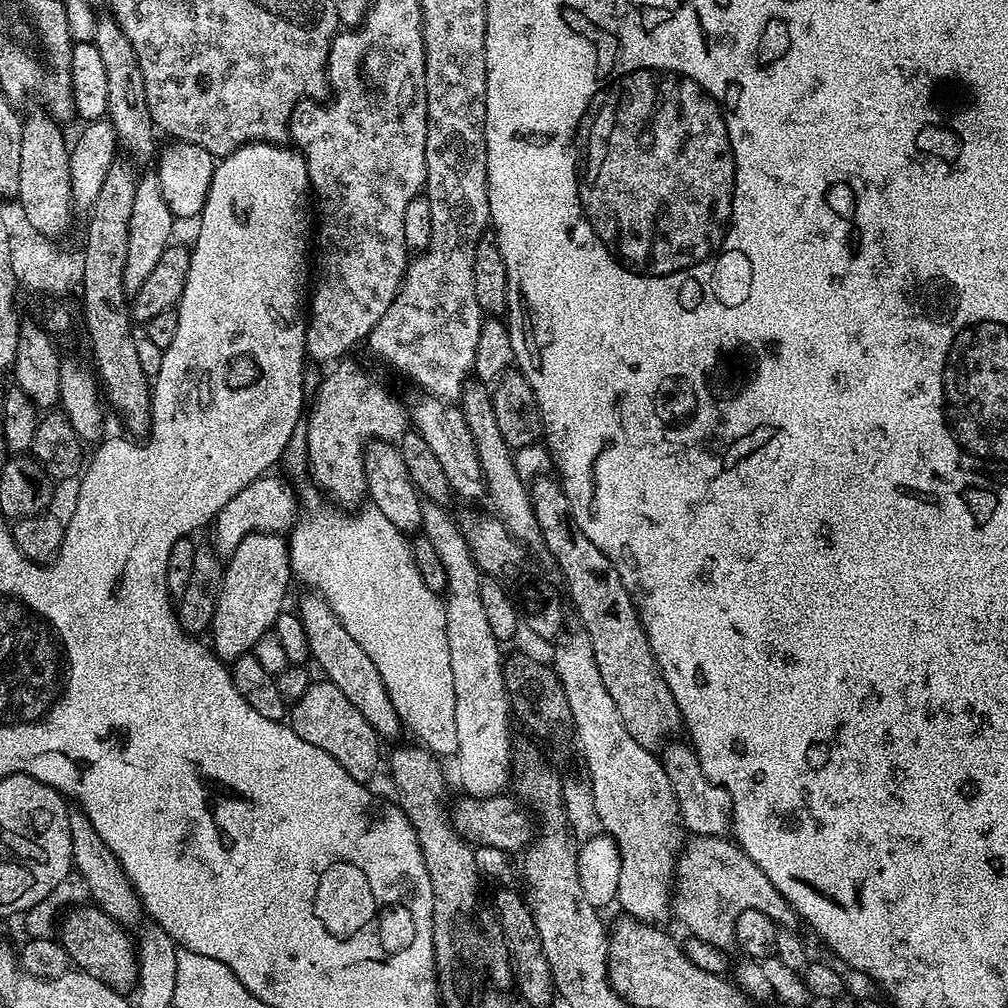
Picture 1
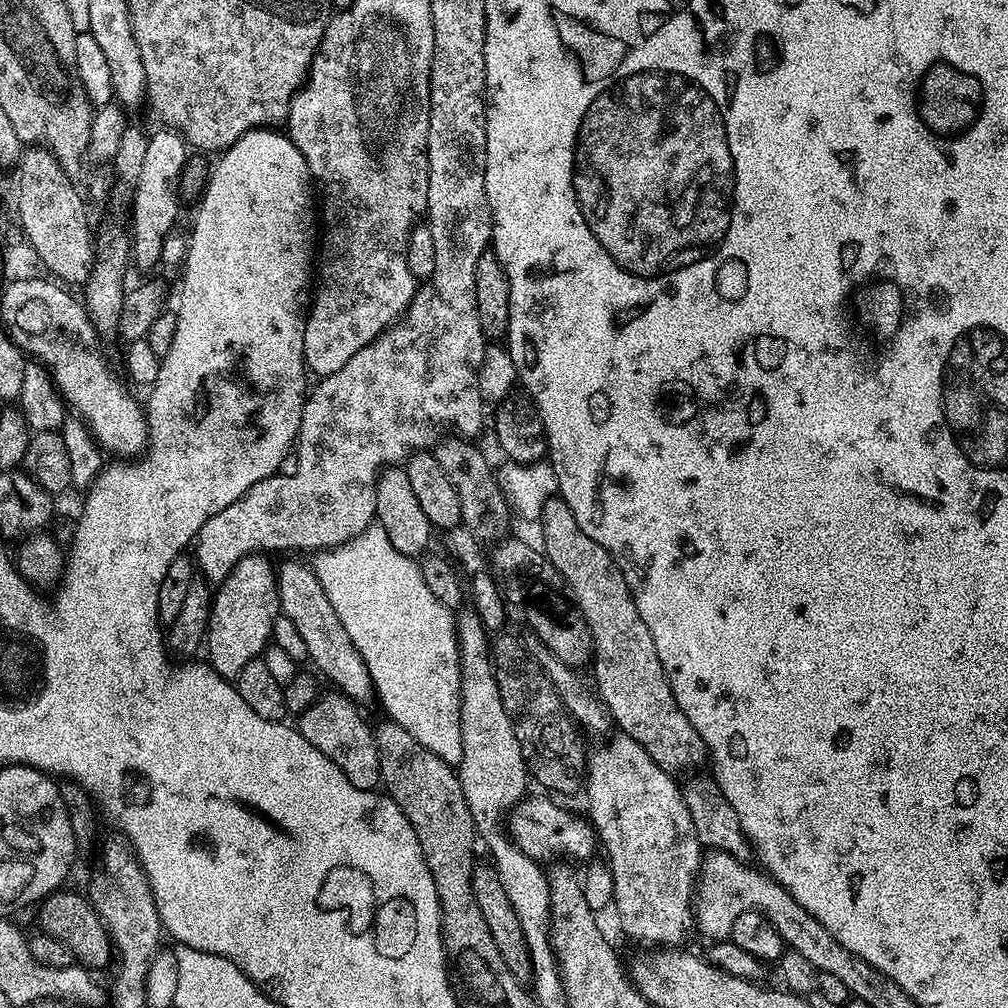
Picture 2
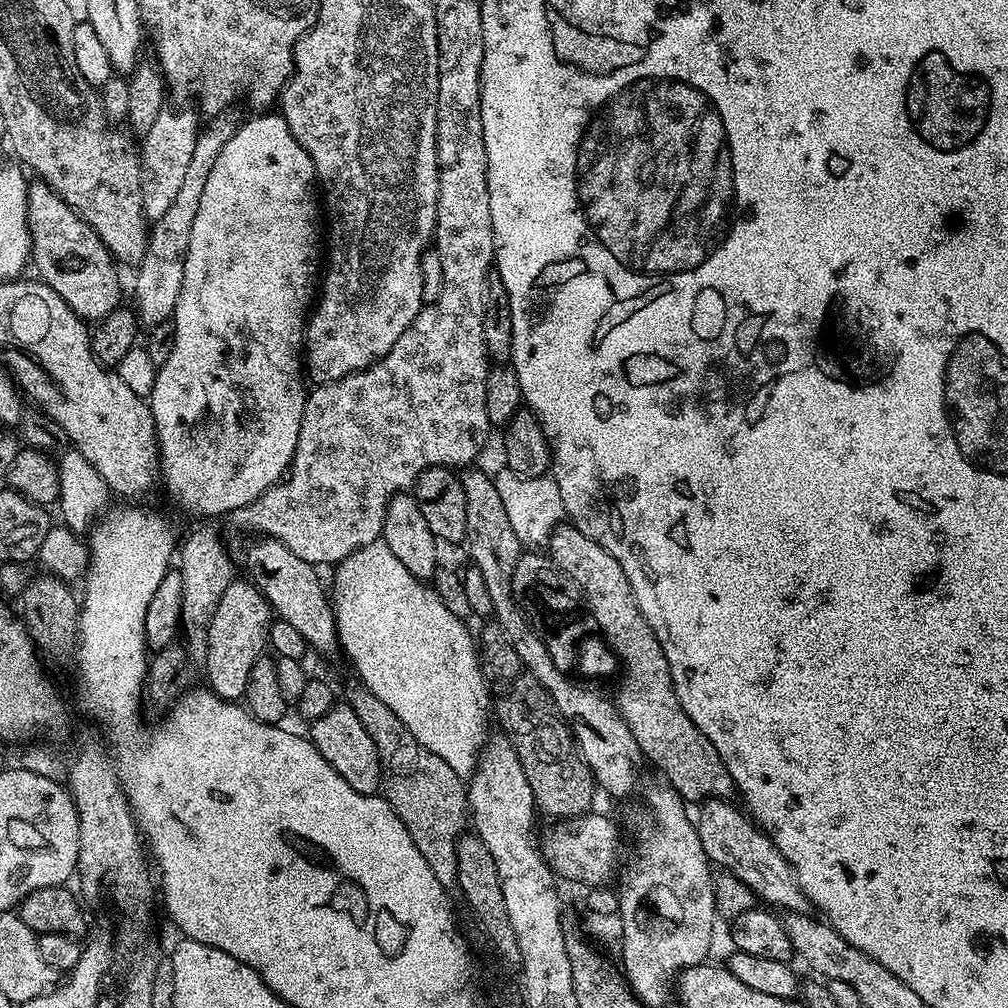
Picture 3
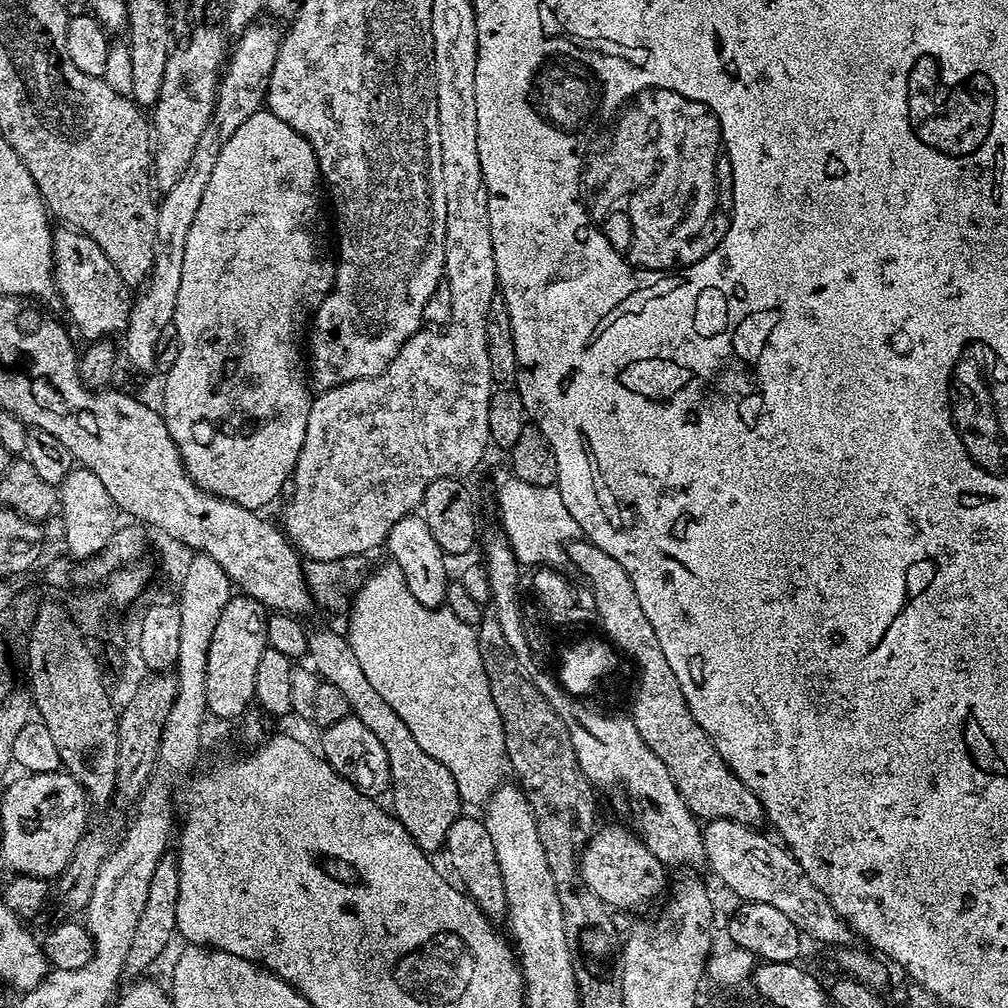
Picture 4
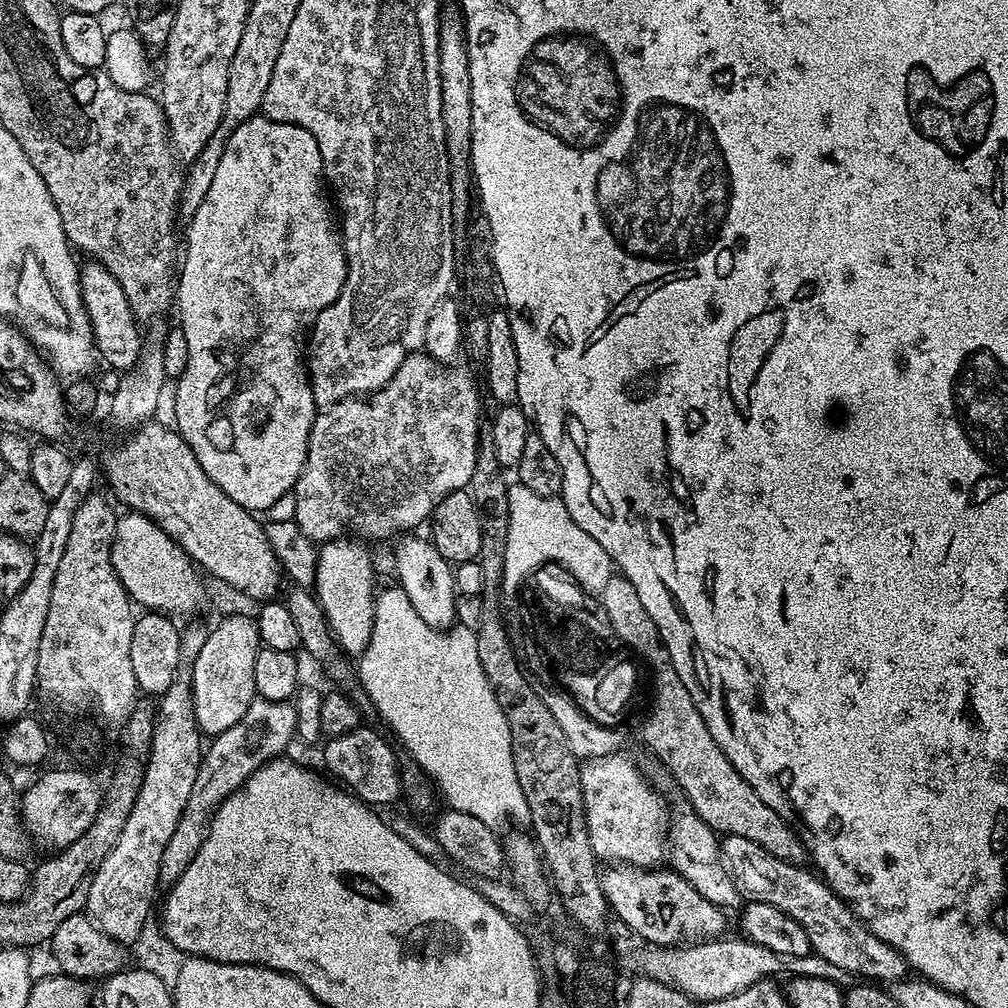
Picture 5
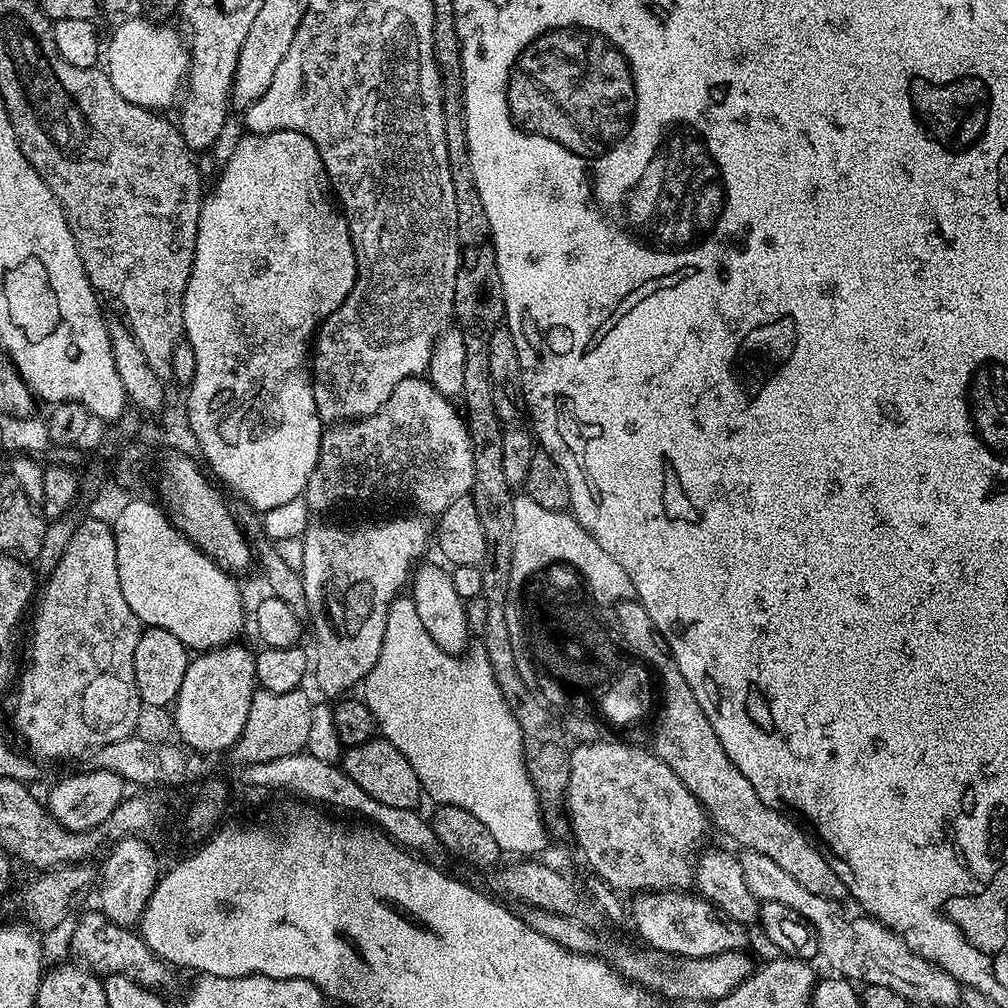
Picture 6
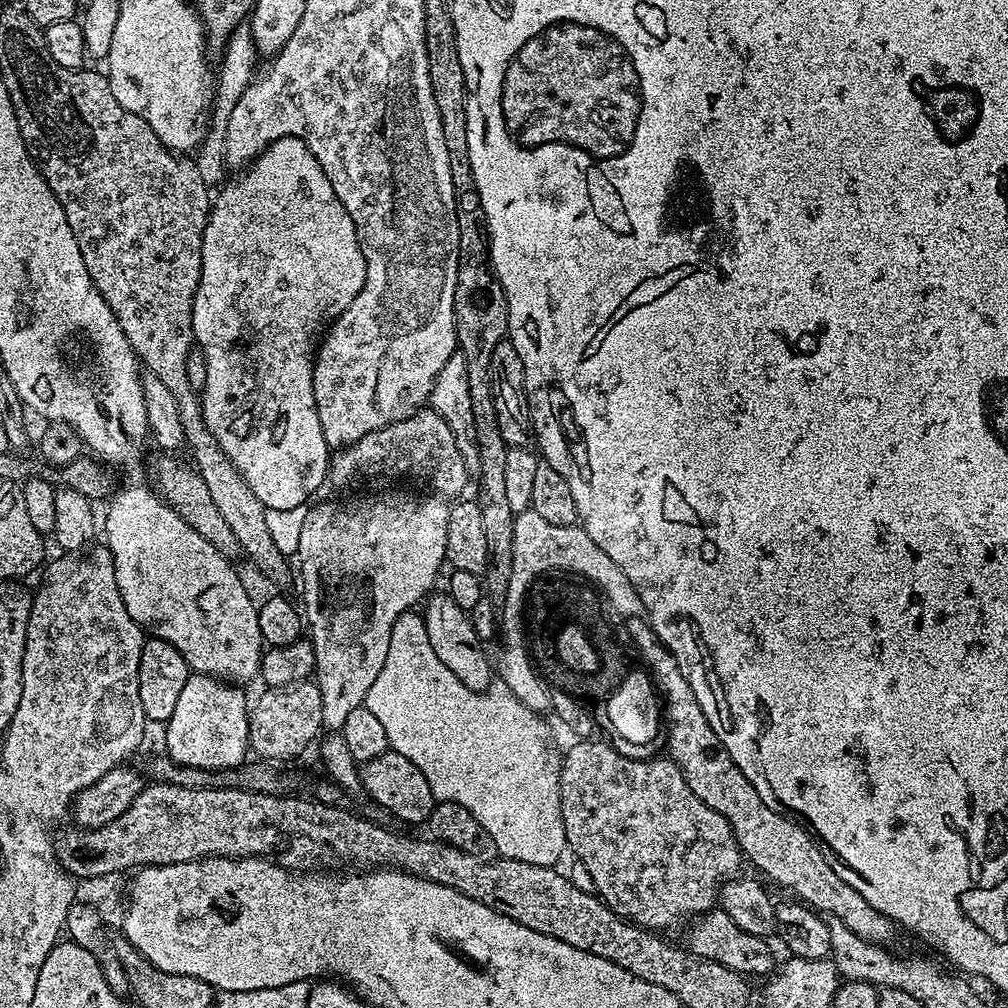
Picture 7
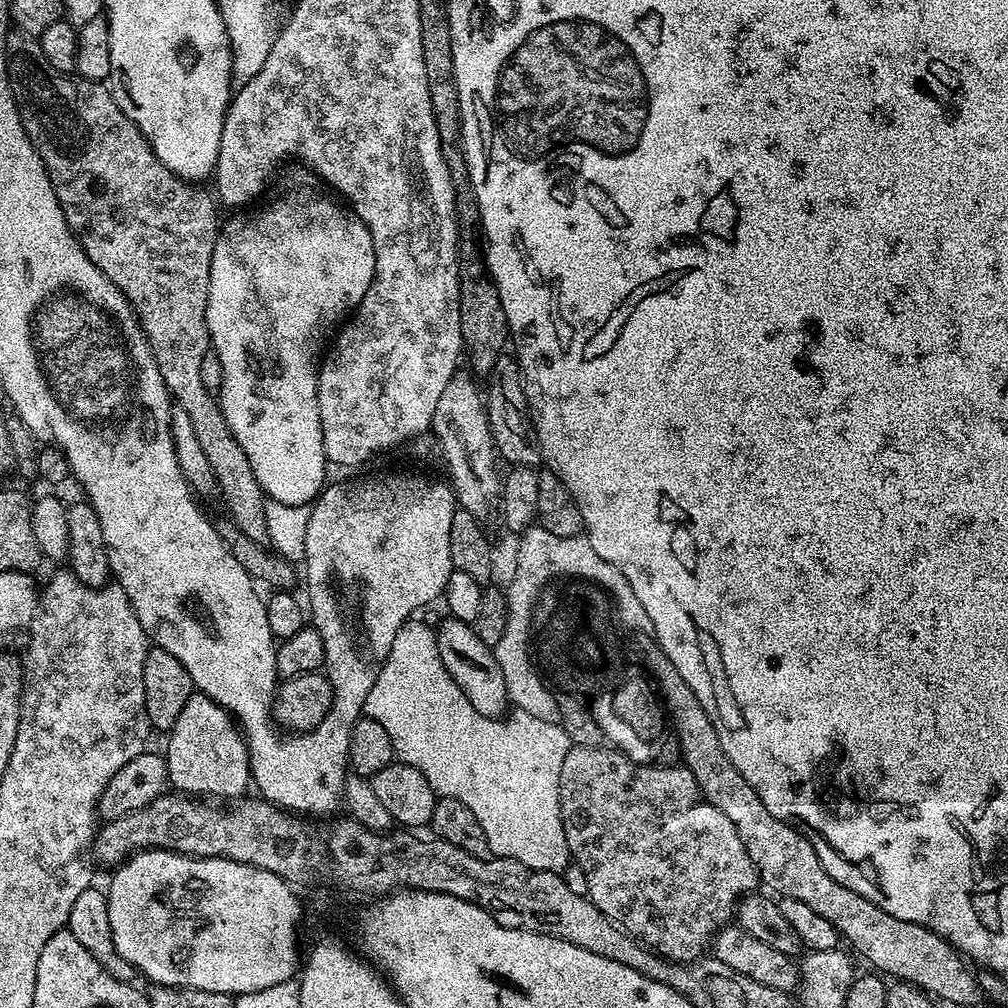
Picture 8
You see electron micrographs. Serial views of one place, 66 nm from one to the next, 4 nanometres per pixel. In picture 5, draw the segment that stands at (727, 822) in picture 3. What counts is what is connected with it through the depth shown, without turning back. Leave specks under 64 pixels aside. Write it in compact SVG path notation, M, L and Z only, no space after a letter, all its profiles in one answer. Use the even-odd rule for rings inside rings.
M723 837L720 858L740 893L749 901L769 904L794 918L794 922L806 930L809 949L817 952L826 963L856 976L852 978L863 978L868 982L897 982L909 975L904 955L874 935L819 875L774 858L774 854L758 846L758 842L750 842L750 838Z

